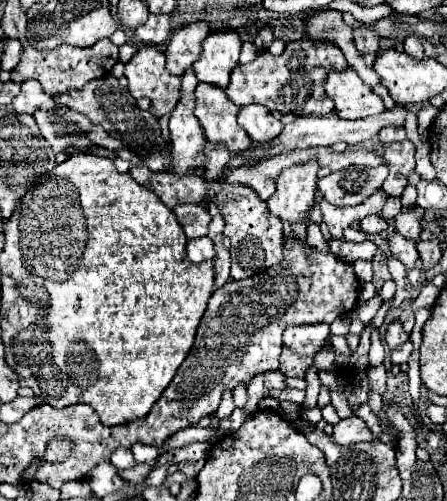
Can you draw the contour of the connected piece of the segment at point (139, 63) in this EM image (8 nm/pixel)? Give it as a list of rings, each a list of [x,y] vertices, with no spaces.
[[[141,46],[125,64],[125,78],[129,80],[131,96],[135,100],[147,96],[157,118],[171,114],[179,100],[181,78],[165,70],[165,54],[161,48]]]

